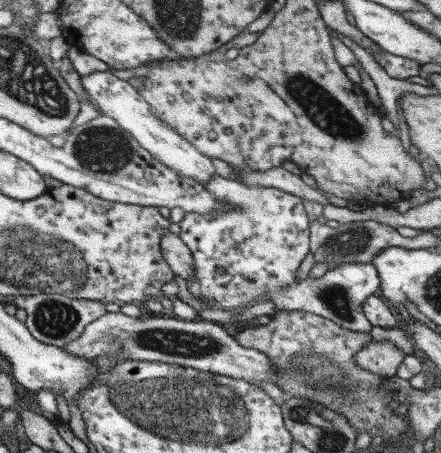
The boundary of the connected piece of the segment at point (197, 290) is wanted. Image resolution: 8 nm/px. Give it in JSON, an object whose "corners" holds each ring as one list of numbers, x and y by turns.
{"corners":[[219,176,212,177,205,189,215,195,219,201,225,201,228,204,227,210,215,216,209,214,199,216,195,212,187,212,178,223,180,228,178,238,191,252,195,265,193,278,191,282,185,281,185,287,193,297,203,299,205,308,223,310,240,306,243,308,247,302,249,306,256,298,266,295,266,299,274,304,273,313,277,310,301,311,326,318,347,330,369,332,372,324,363,316,361,303,368,296,377,294,380,285,377,271,371,263,341,264,335,269,326,270,319,278,306,276,303,280,295,280,296,270,308,253,309,233,309,220,299,197,279,189,244,186,236,180,227,180]]}

